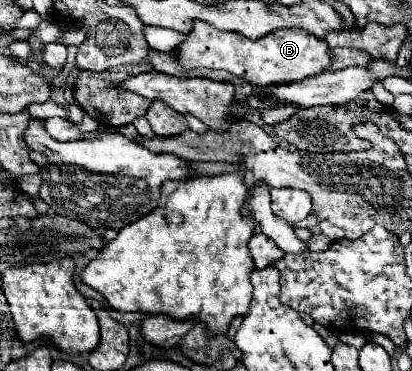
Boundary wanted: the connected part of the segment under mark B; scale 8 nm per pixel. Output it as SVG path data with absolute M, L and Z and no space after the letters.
M194 21L192 31L184 35L184 41L172 51L172 57L186 71L196 67L224 69L254 85L256 89L276 83L300 81L304 77L322 73L330 65L330 49L326 41L302 29L278 29L252 41L242 33L220 31L212 25L206 25L204 21Z

